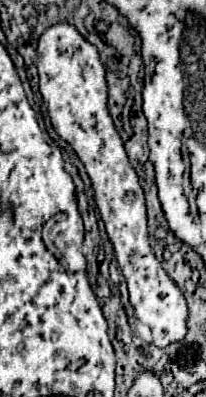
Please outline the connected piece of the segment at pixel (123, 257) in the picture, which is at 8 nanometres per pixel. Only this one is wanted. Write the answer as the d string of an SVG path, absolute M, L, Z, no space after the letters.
M53 25L39 37L37 69L39 93L47 105L51 125L73 147L91 179L97 209L113 243L115 259L127 279L129 303L135 309L135 317L151 327L153 345L167 347L181 341L187 335L187 301L151 251L143 189L107 111L105 67L97 49L73 25Z

